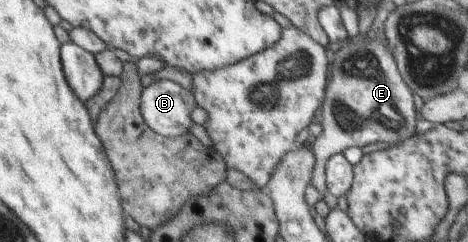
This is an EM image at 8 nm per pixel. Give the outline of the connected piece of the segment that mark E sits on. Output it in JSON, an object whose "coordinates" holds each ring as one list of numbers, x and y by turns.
{"coordinates":[[361,34,338,50,331,62,331,78,322,102,322,132,311,147,316,163,310,184,327,195,326,160,350,146,369,146,375,142,405,140,415,134,415,99,412,90,401,78,394,57,383,43,363,38]]}

